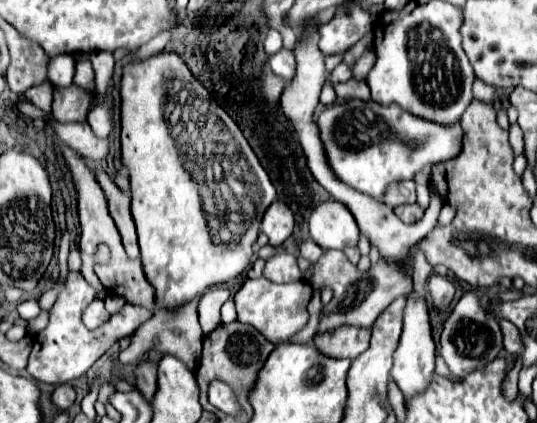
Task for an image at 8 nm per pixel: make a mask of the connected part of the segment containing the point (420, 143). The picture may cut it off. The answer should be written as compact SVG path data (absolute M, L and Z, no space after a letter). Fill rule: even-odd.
M354 98L354 100L334 104L318 116L318 126L320 126L320 138L324 142L330 166L336 172L336 176L340 180L344 180L344 184L348 184L350 188L356 188L356 190L360 190L368 196L378 198L378 200L382 200L382 196L386 192L386 186L390 182L410 180L424 166L450 160L462 148L462 128L460 128L460 124L452 124L452 126L436 124L432 120L412 116L410 112L402 110L398 104L382 106L382 104L376 104L374 100L364 102L364 100Z

